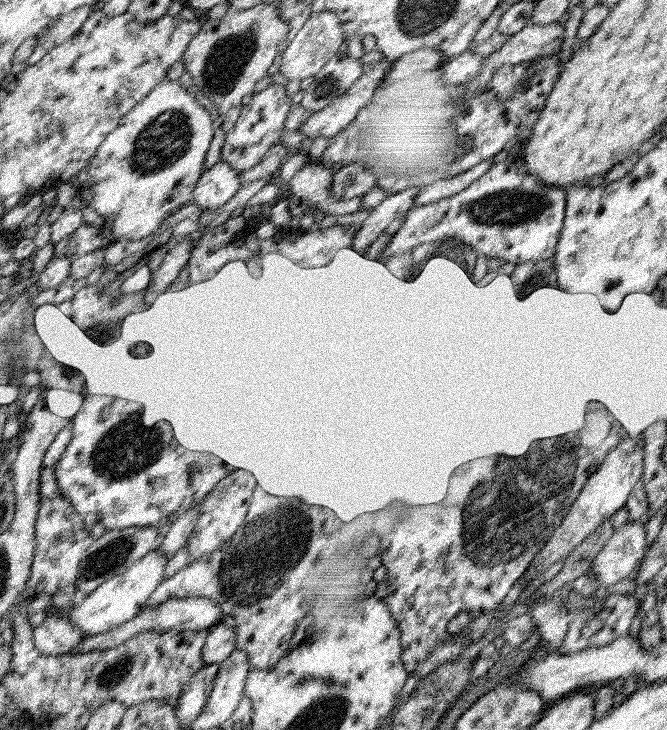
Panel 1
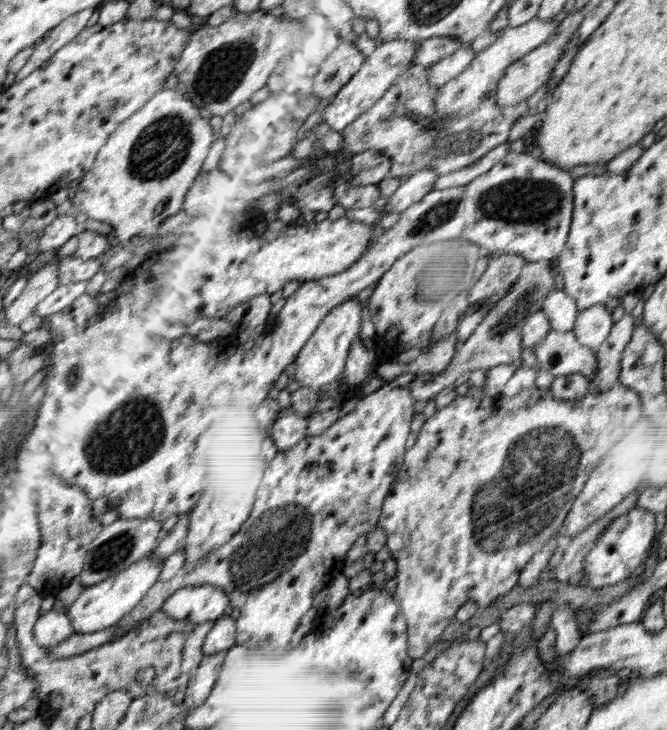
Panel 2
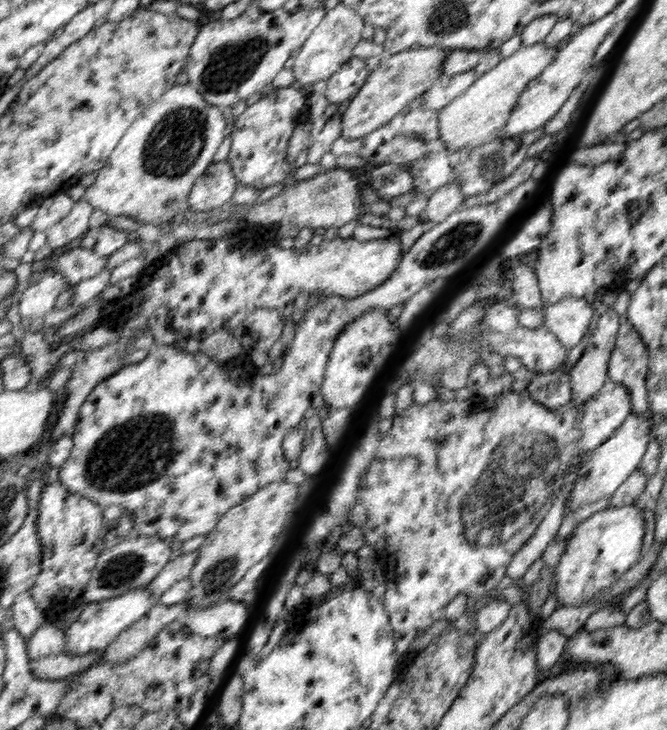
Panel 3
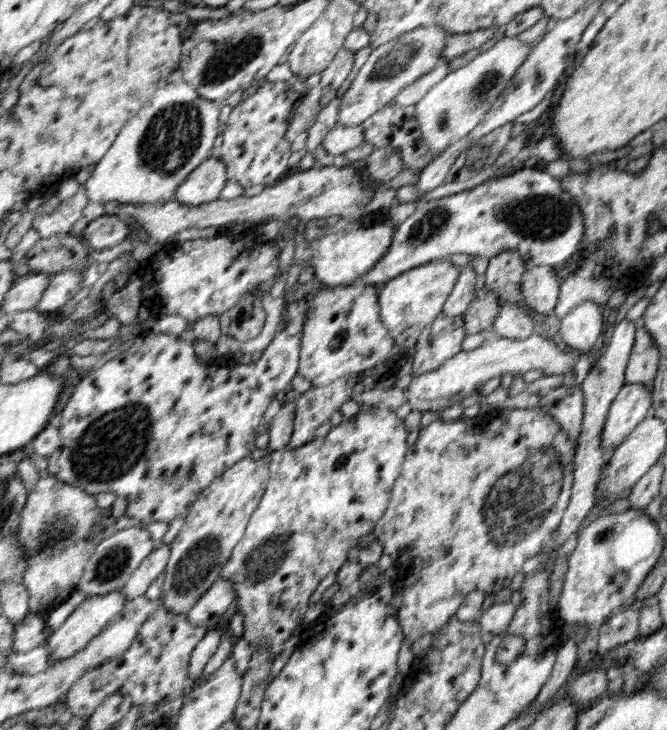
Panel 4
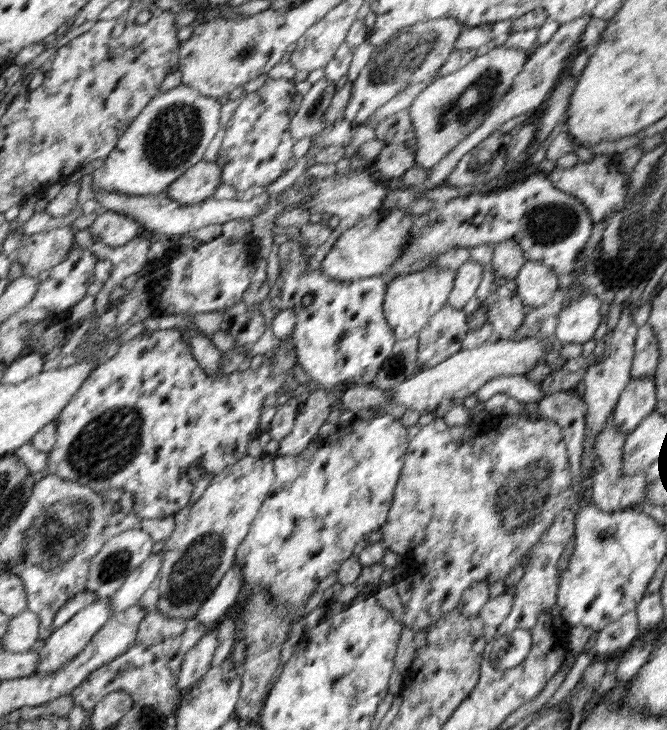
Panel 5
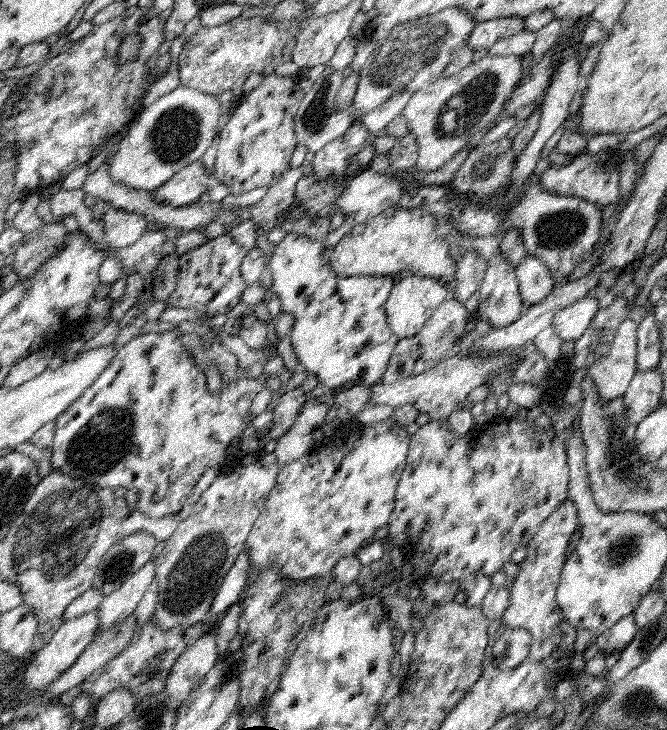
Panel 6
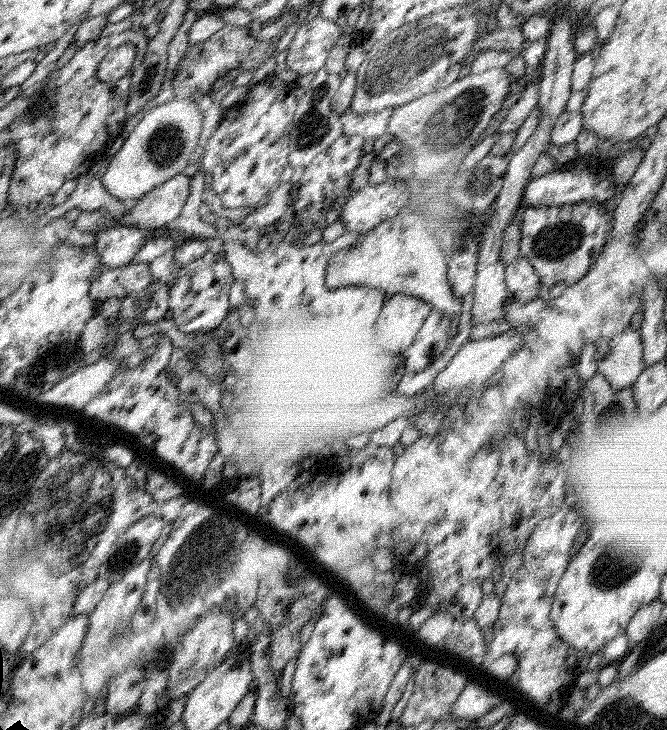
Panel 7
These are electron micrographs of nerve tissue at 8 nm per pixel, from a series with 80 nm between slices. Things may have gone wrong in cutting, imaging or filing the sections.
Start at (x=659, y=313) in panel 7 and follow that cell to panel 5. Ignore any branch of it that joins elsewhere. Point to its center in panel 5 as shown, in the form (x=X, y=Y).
(x=646, y=355)

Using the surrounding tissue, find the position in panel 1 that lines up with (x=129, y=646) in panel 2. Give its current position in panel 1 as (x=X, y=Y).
(x=124, y=654)

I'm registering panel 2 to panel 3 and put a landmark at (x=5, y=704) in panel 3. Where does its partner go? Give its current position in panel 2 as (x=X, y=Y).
(x=1, y=690)

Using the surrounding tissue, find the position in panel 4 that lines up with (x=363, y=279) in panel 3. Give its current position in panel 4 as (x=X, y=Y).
(x=343, y=266)

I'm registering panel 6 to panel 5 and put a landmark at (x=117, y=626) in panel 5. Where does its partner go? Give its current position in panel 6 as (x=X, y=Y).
(x=117, y=626)

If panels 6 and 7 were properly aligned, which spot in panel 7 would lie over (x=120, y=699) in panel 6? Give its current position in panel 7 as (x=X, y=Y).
(x=131, y=684)

